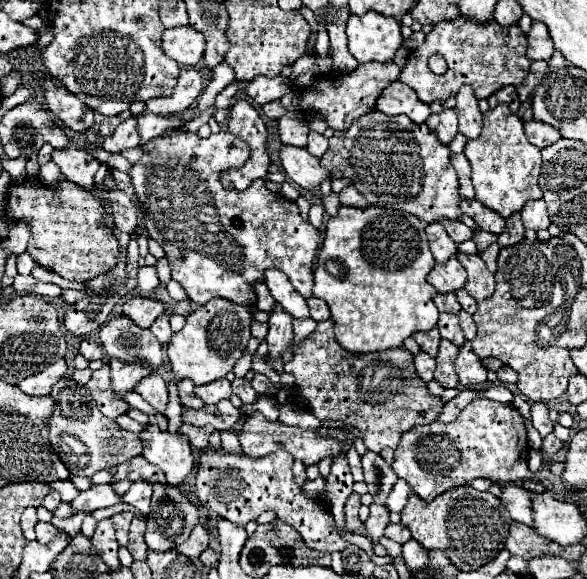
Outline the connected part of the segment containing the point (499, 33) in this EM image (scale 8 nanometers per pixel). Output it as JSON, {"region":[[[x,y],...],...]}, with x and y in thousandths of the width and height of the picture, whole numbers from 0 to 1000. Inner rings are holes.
{"region":[[[780,28],[773,38],[750,38],[726,62],[722,76],[698,90],[695,111],[681,128],[681,138],[709,155],[712,169],[722,180],[736,180],[739,173],[763,173],[773,166],[784,149],[797,145],[807,152],[814,173],[831,169],[855,149],[882,149],[903,121],[903,104],[896,100],[896,59],[882,41],[852,45],[848,38],[804,38],[801,31]],[[736,93],[753,93],[763,107],[763,124],[743,131],[729,121],[729,100]]]}

